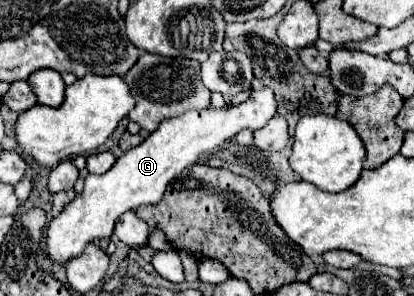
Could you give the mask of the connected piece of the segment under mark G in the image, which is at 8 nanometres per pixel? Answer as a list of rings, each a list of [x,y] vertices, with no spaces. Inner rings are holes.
[[[260,88],[260,90],[252,90],[248,100],[242,104],[224,104],[222,108],[206,108],[206,110],[192,110],[192,112],[184,112],[176,118],[168,118],[164,120],[142,144],[138,144],[136,148],[130,148],[128,152],[124,152],[116,164],[106,172],[106,174],[88,174],[84,180],[84,190],[80,194],[76,194],[76,198],[48,224],[48,254],[52,260],[56,262],[66,262],[74,256],[78,256],[84,246],[88,242],[96,242],[102,238],[112,236],[114,224],[116,220],[128,212],[128,210],[136,210],[140,204],[156,204],[160,200],[160,196],[166,190],[166,180],[174,180],[176,176],[180,176],[184,170],[192,168],[194,164],[200,162],[200,158],[204,154],[212,154],[216,152],[224,142],[232,140],[240,130],[258,130],[262,128],[274,114],[276,114],[276,100],[270,88]]]

